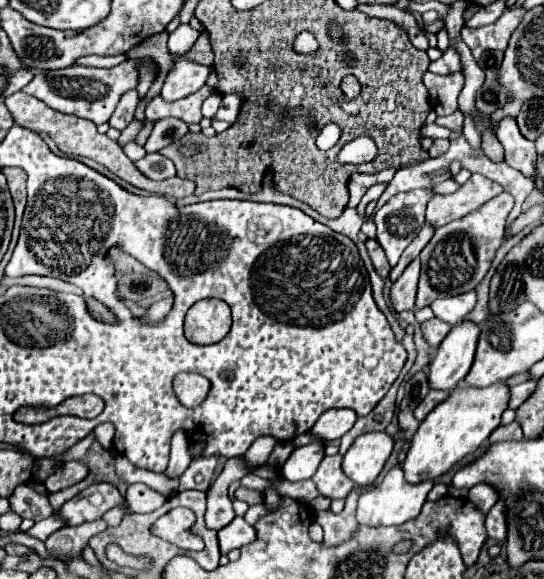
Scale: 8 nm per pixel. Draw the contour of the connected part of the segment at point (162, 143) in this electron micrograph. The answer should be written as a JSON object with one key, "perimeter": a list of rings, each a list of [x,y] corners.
{"perimeter":[[[166,117],[154,123],[154,129],[144,145],[146,153],[156,153],[170,143],[180,141],[188,133],[188,125],[176,117]]]}

